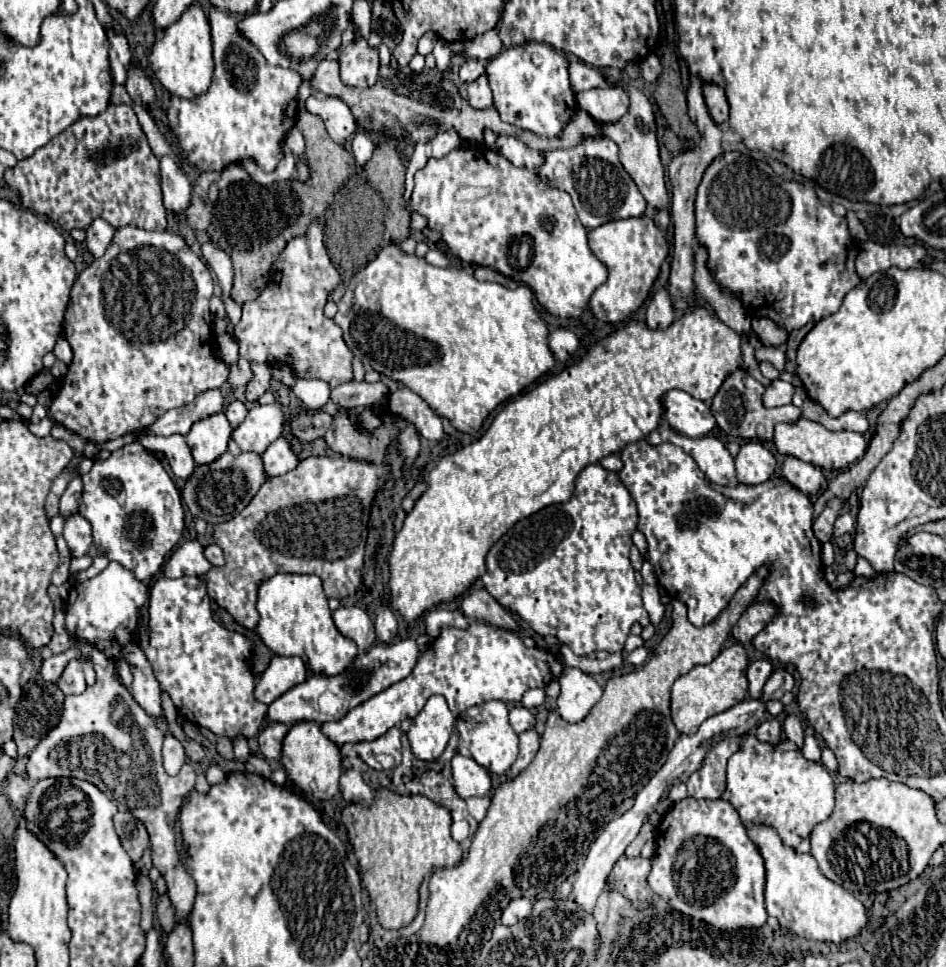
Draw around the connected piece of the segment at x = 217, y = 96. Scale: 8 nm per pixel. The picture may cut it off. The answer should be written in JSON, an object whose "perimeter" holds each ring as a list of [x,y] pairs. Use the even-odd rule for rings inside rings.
{"perimeter":[[[208,5],[206,9],[210,27],[212,27],[212,45],[214,45],[214,77],[208,93],[194,97],[194,99],[180,99],[172,97],[168,107],[168,123],[170,129],[176,133],[182,149],[188,155],[188,161],[194,163],[200,171],[222,171],[230,163],[242,161],[246,157],[252,157],[258,161],[258,165],[264,171],[272,171],[280,157],[280,141],[286,137],[286,133],[296,123],[296,93],[298,85],[302,83],[302,77],[294,69],[282,69],[276,65],[270,65],[250,41],[242,41],[238,37],[238,19],[230,15],[228,11]]]}

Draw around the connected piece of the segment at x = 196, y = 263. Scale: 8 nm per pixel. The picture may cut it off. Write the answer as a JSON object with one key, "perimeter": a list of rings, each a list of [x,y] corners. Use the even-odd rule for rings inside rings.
{"perimeter":[[[138,227],[118,229],[106,255],[88,265],[72,287],[70,309],[66,313],[66,341],[72,347],[74,359],[58,397],[50,405],[52,419],[94,443],[106,443],[130,433],[130,429],[152,425],[162,413],[188,405],[198,393],[206,393],[206,389],[222,387],[228,379],[228,367],[216,359],[214,339],[210,335],[212,315],[208,307],[212,289],[214,283],[208,267],[176,233],[144,231]],[[128,255],[134,257],[130,265]],[[150,269],[158,273],[156,285],[160,291],[152,291],[144,281]]]}

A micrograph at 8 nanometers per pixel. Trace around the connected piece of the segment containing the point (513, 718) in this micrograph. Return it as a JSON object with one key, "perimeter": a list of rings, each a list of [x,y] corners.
{"perimeter":[[[512,705],[510,709],[510,725],[520,735],[524,731],[530,731],[536,727],[536,717],[522,705]]]}

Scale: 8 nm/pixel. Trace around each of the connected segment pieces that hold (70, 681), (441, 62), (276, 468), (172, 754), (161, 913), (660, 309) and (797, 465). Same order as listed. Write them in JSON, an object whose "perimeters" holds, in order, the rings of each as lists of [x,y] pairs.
{"perimeters":[[[[72,659],[68,663],[68,667],[64,669],[60,681],[58,681],[58,689],[64,695],[78,695],[84,693],[86,689],[86,681],[84,681],[84,673],[82,673],[82,665],[78,659]]],[[[436,39],[436,45],[434,45],[432,55],[436,57],[436,67],[438,67],[440,71],[448,69],[448,65],[450,65],[450,57],[452,57],[452,55],[450,55],[448,45],[446,45],[442,39]]],[[[284,437],[276,439],[262,455],[264,459],[264,469],[268,477],[276,477],[282,473],[292,471],[298,465],[298,457],[290,445],[290,441],[286,441]]],[[[170,733],[164,739],[162,755],[164,755],[164,769],[168,775],[176,775],[182,769],[182,765],[186,763],[186,753],[184,753],[182,743],[176,737],[172,737]]],[[[162,895],[162,897],[158,897],[158,901],[156,901],[156,921],[158,921],[160,929],[162,929],[166,935],[170,935],[170,929],[174,929],[174,925],[176,925],[176,921],[174,921],[174,909],[172,909],[172,905],[170,905],[168,895]]],[[[662,287],[652,295],[646,307],[646,323],[650,329],[666,329],[674,321],[674,317],[676,317],[674,301],[670,297],[668,287]]],[[[788,455],[784,459],[782,475],[796,489],[800,489],[804,495],[816,495],[818,491],[822,491],[822,485],[826,483],[820,467],[814,467],[810,463],[804,463],[804,461],[800,461],[800,459],[792,457],[792,455]]]]}

